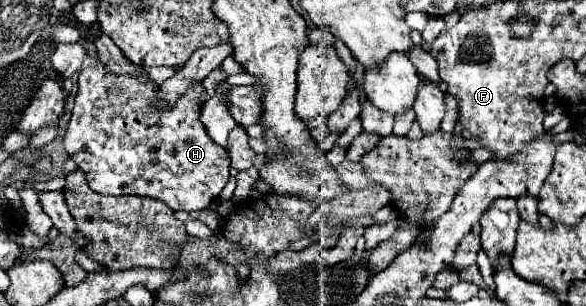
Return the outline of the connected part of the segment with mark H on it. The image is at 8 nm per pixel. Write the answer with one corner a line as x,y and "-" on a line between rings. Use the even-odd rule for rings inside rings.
102,63
84,67
80,71
80,75
78,75
78,95
76,95
76,105
74,105
74,111
72,111
72,119
70,119
68,129
64,133
64,149
74,159
74,163
86,173
86,181
88,181
90,189
96,191
96,193
116,195
116,197
120,197
120,195
144,195
144,197
164,201
174,211
198,211
198,209
204,209
212,199
216,199
220,195
220,191
224,189
224,185
228,183
228,177
230,177
230,159
228,159
226,149
210,139
204,123
200,121
200,113
202,113
202,107
204,107
204,101
200,101
200,97
206,95
206,87
204,87
202,81
194,81
188,87
188,91
182,93
182,97
178,97
174,107
164,107
164,101
158,99
158,91
160,91
160,85
156,81
152,81
152,79
138,79
134,75
114,75
114,73
108,73
108,69

